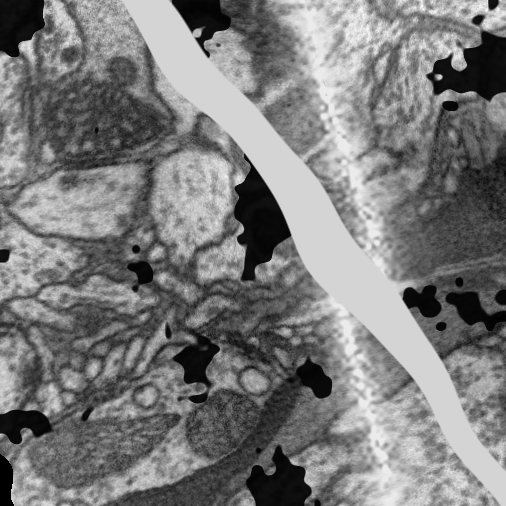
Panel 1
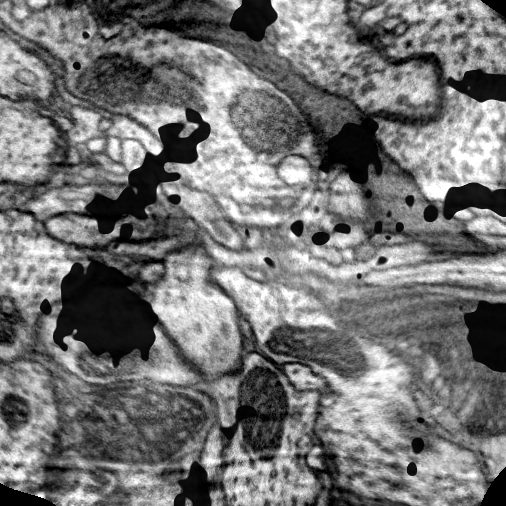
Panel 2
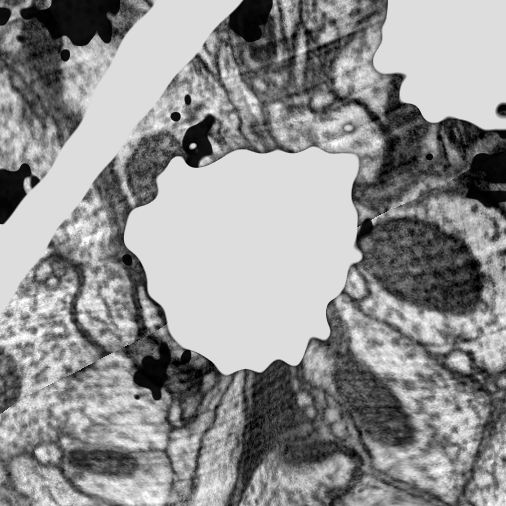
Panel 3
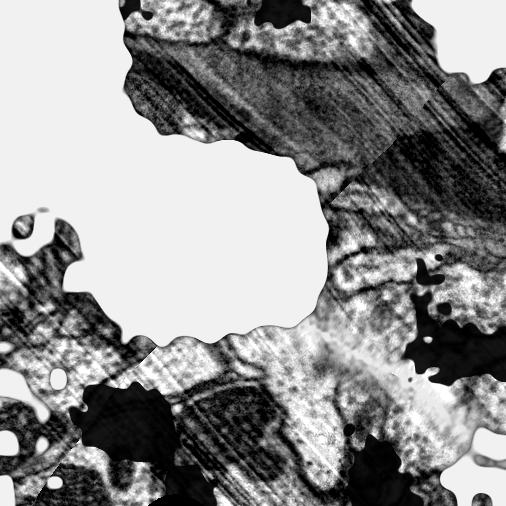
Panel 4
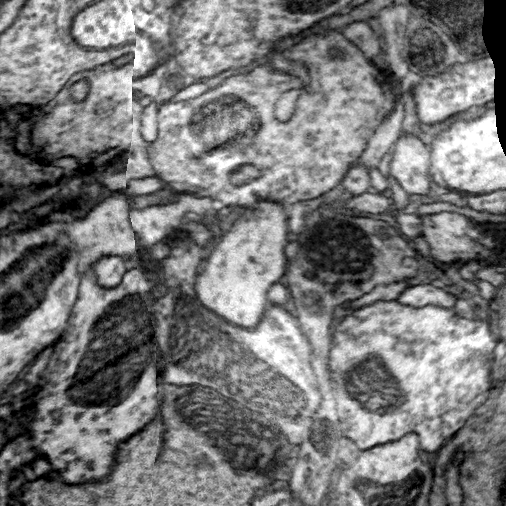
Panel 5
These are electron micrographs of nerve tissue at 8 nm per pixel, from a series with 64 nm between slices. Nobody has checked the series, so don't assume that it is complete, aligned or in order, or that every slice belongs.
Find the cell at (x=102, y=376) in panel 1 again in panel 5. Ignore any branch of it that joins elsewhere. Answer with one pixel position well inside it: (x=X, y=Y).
(x=357, y=180)

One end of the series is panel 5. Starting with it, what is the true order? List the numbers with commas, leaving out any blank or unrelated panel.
5, 3, 2, 1, 4

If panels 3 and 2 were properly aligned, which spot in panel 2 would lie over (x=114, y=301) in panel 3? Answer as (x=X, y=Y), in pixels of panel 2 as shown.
(x=394, y=96)

